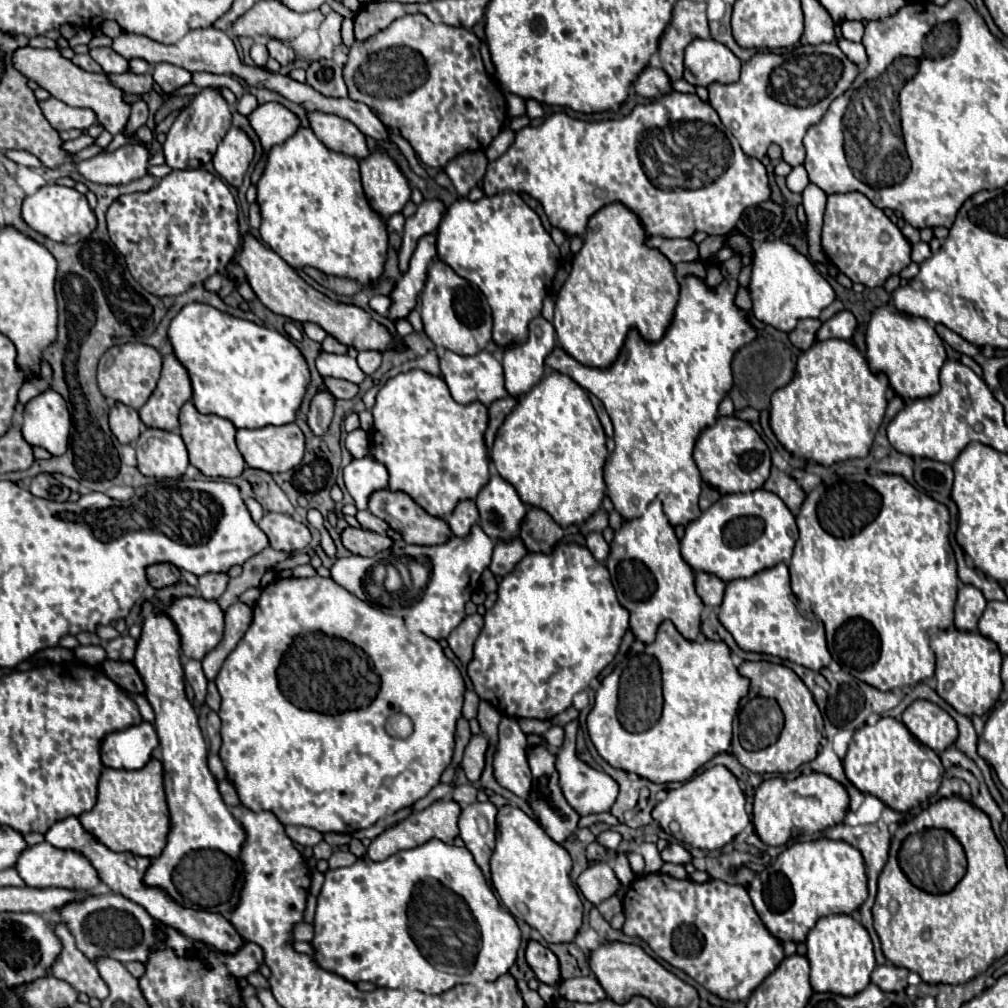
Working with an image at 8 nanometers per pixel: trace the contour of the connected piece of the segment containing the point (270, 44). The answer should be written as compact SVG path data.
M269 38L269 40L267 40L267 48L269 48L269 54L271 54L281 66L291 64L289 48L287 48L283 42L279 42L279 40L275 40L275 38Z

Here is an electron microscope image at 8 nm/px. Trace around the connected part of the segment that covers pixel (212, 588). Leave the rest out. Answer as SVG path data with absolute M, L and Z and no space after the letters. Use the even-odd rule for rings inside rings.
M205 574L199 578L199 596L205 600L219 600L229 582L227 574Z

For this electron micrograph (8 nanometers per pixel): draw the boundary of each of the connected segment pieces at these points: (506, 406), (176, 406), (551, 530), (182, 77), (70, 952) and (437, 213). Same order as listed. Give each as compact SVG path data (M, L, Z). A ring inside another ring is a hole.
M501 398L501 400L495 400L495 402L489 406L489 426L487 426L487 432L485 432L485 444L487 444L487 448L491 448L499 424L505 420L505 416L511 412L511 408L513 408L515 404L517 404L517 402L515 402L513 398Z
M175 354L163 356L163 370L159 384L147 404L139 410L145 426L159 430L177 430L179 410L191 398L191 380L185 366Z
M529 508L523 518L519 536L529 552L551 552L555 542L563 538L563 530L541 508Z
M157 64L153 70L153 80L163 92L175 92L191 84L191 72L173 64Z
M59 922L55 926L55 934L63 942L63 952L61 952L59 960L55 962L51 974L55 978L69 982L77 992L85 992L99 1000L107 998L107 994L109 994L107 984L97 974L93 962L87 960L87 956L83 956L83 952L79 952L79 948L75 948L75 938L71 936L71 930L63 922Z
M423 200L417 208L417 212L407 218L403 228L403 246L399 252L399 268L405 272L409 268L409 258L417 246L417 240L425 234L435 234L437 226L443 218L445 204L441 200Z

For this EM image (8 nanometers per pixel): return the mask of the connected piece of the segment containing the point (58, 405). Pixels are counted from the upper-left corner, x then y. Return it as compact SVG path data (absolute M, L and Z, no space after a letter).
M45 390L25 404L23 438L31 446L41 446L53 456L67 452L71 434L71 416L65 400L55 390Z

